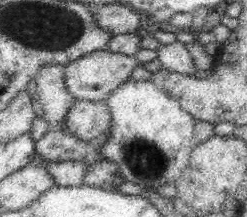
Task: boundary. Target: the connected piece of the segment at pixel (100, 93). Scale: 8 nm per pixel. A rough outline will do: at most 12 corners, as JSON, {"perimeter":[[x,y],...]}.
{"perimeter":[[95,51],[69,62],[75,101],[99,102],[127,80],[135,56]]}

